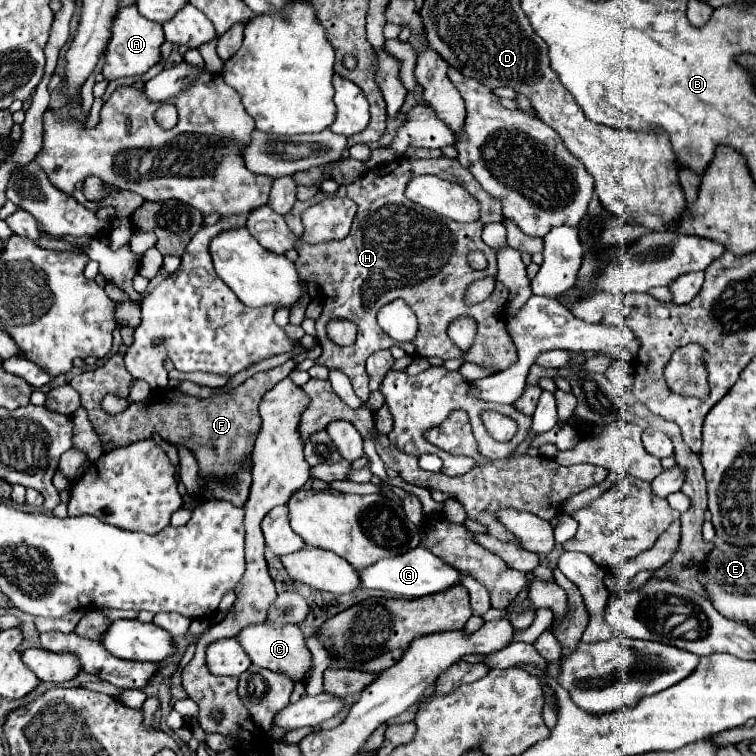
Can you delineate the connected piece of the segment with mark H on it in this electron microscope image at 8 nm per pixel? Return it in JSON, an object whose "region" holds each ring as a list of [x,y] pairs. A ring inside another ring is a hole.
{"region":[[[395,159],[387,165],[369,169],[361,179],[355,183],[339,187],[335,195],[348,197],[359,205],[359,211],[355,215],[353,227],[349,237],[341,241],[329,241],[329,243],[317,243],[309,245],[301,241],[303,225],[301,225],[301,213],[319,203],[329,194],[319,191],[309,201],[297,201],[293,209],[285,215],[285,223],[297,235],[295,251],[299,253],[299,259],[295,261],[295,267],[301,275],[301,279],[317,279],[321,293],[323,293],[323,315],[317,319],[317,341],[323,347],[323,355],[317,359],[319,365],[331,365],[341,369],[347,377],[351,377],[355,395],[365,403],[369,397],[369,377],[365,373],[365,359],[379,351],[389,349],[391,345],[399,345],[405,349],[411,357],[441,357],[441,359],[455,359],[465,357],[465,361],[473,361],[485,367],[493,367],[497,371],[503,371],[517,363],[517,349],[513,347],[513,341],[509,339],[509,333],[505,331],[505,303],[509,297],[509,289],[497,281],[493,295],[481,303],[467,307],[463,297],[467,287],[483,277],[493,277],[497,273],[497,257],[491,247],[487,247],[481,239],[481,231],[487,223],[499,223],[503,221],[501,213],[501,201],[497,201],[491,195],[485,195],[485,199],[479,199],[481,203],[481,215],[475,223],[457,223],[449,221],[445,217],[439,217],[437,213],[409,201],[405,197],[407,183],[419,175],[419,169],[425,169],[425,161],[411,161],[411,159]],[[479,249],[485,253],[489,267],[485,271],[473,271],[467,265],[467,255]],[[393,299],[405,299],[405,303],[413,309],[419,321],[419,331],[413,341],[399,343],[391,339],[377,323],[377,311],[387,305]],[[459,317],[471,317],[477,321],[479,329],[479,343],[473,343],[471,349],[463,355],[459,347],[449,339],[447,329],[449,325]],[[331,319],[349,319],[357,325],[357,341],[351,347],[335,345],[327,333],[325,325]]]}

